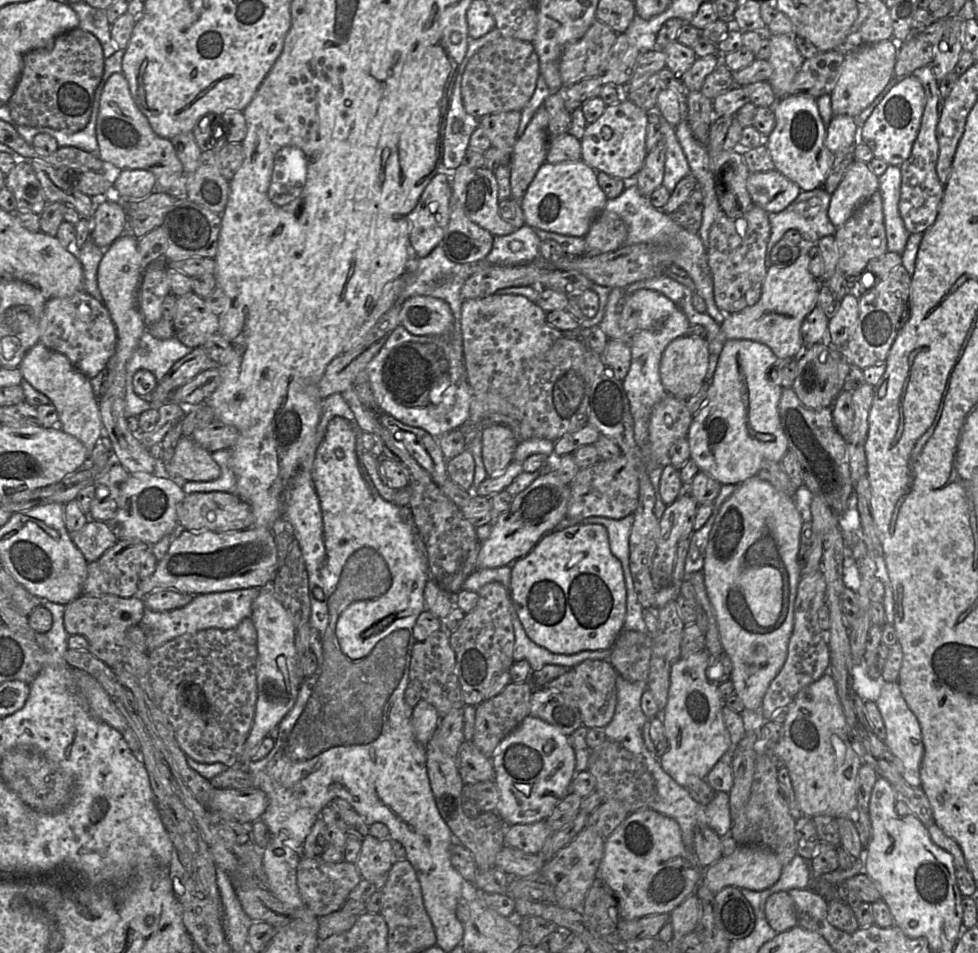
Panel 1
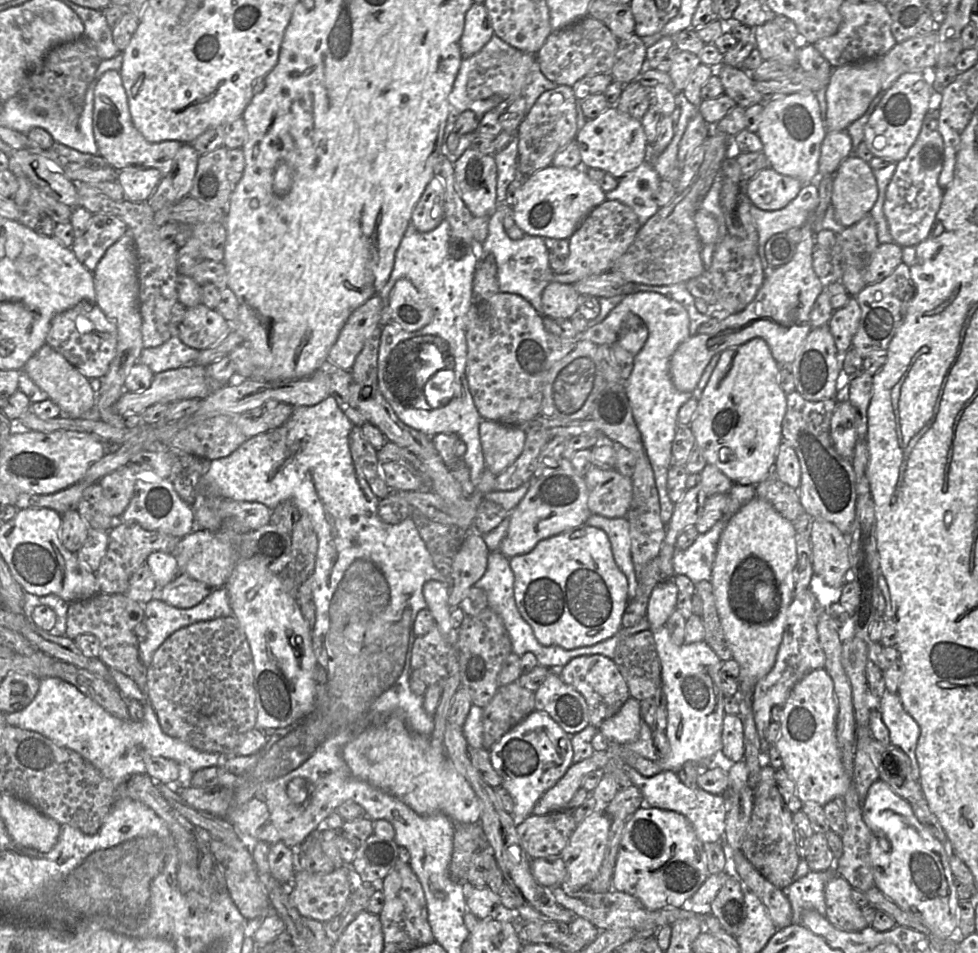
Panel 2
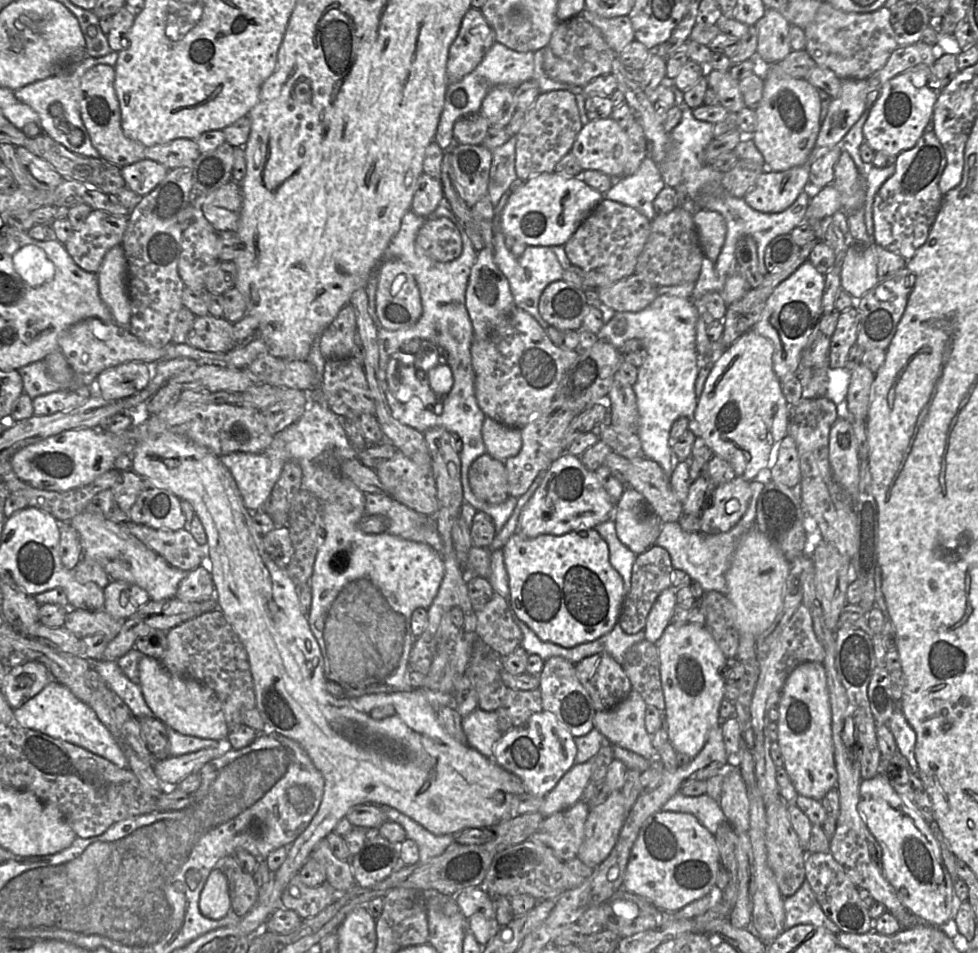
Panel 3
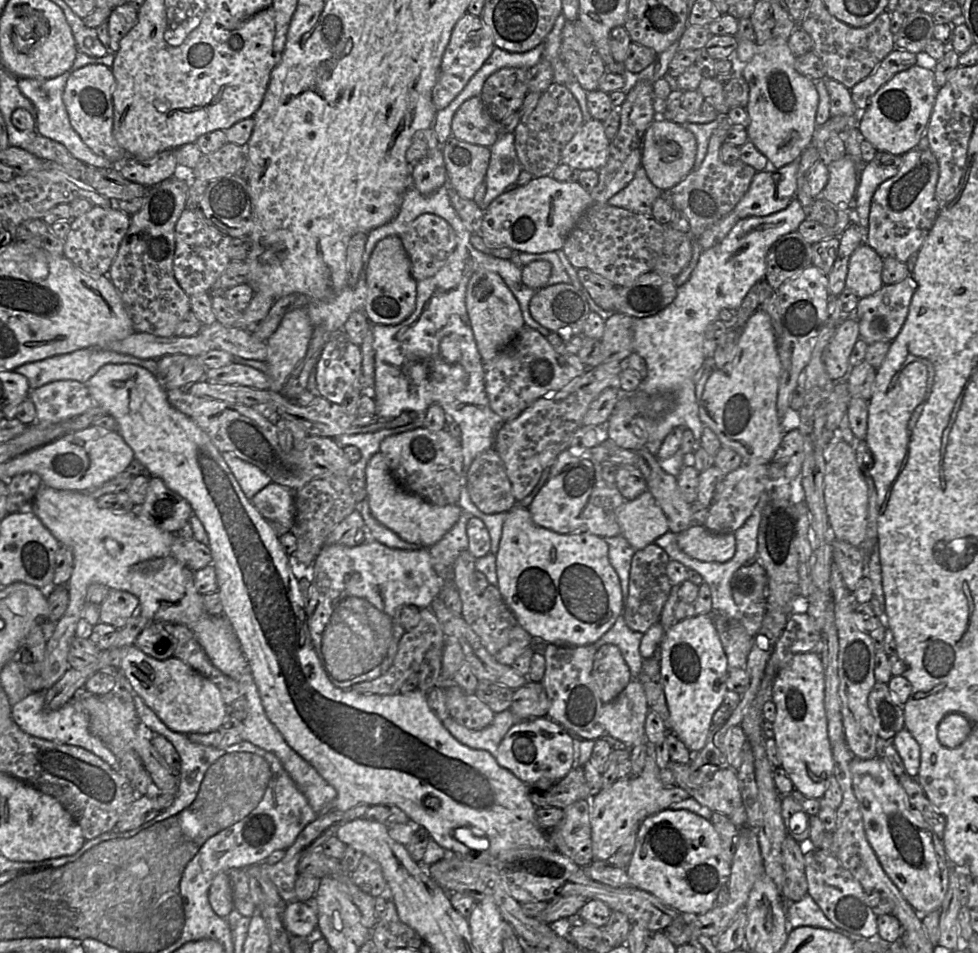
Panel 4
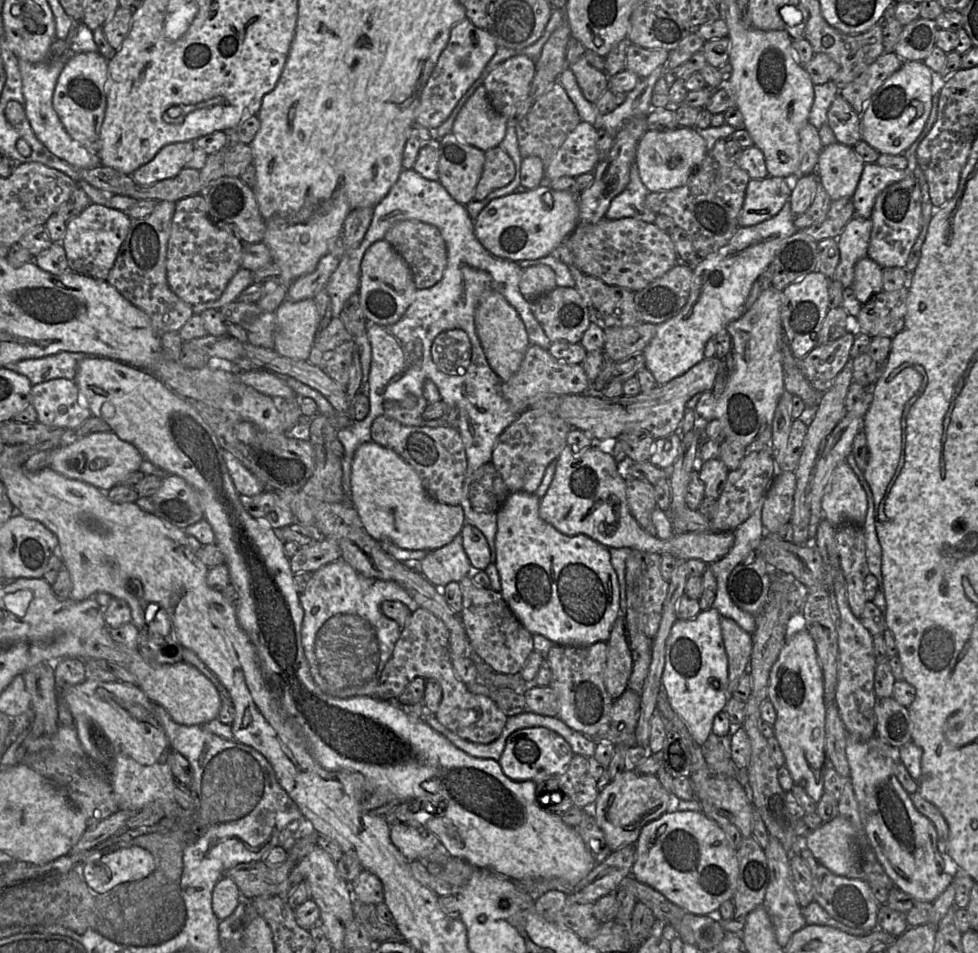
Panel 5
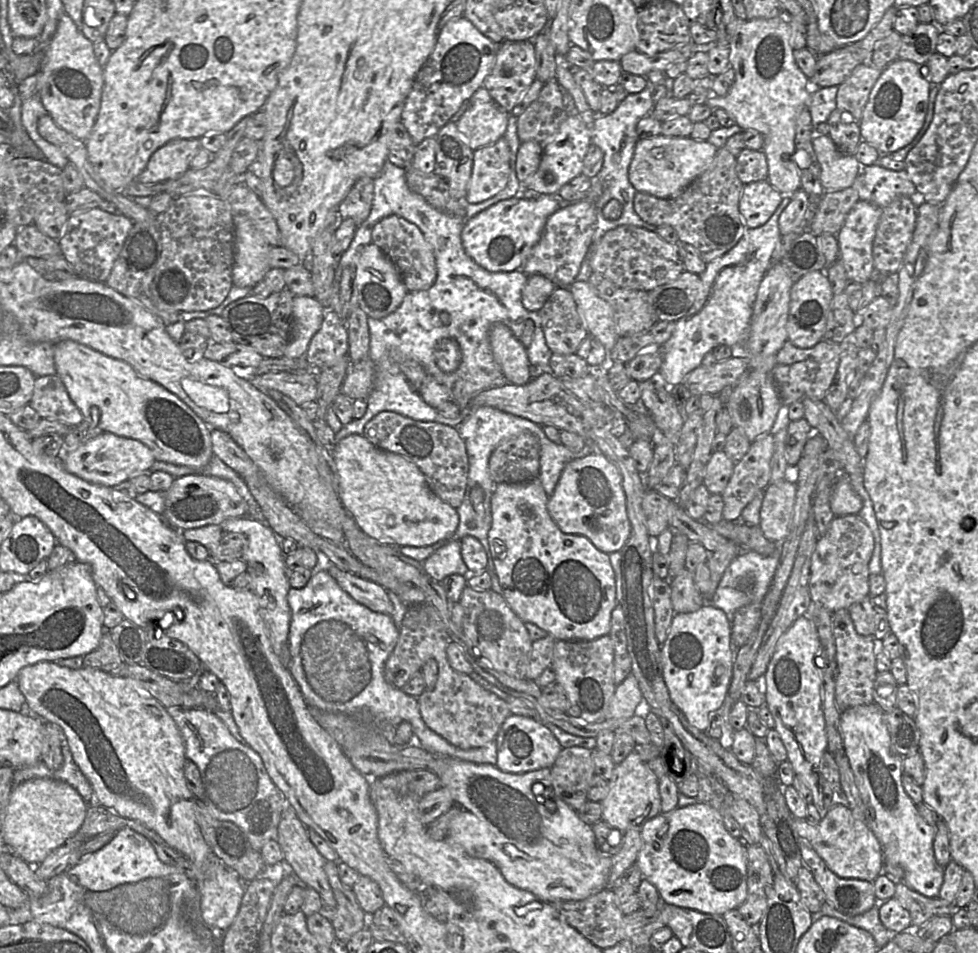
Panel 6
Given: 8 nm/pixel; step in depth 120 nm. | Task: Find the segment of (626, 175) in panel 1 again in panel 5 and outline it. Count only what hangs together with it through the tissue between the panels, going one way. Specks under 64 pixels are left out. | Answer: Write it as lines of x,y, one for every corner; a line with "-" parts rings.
581,121
545,166
540,185
551,186
551,182
561,176
577,177
593,172
599,162
597,139
598,130
593,124

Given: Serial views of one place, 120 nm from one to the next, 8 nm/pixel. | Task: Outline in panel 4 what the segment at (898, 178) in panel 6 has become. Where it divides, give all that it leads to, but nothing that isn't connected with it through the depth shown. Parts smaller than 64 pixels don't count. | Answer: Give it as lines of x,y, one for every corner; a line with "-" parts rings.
874,160
864,164
854,197
854,222
852,223
859,223
865,230
867,229
871,201
876,189
897,172
898,167
884,166

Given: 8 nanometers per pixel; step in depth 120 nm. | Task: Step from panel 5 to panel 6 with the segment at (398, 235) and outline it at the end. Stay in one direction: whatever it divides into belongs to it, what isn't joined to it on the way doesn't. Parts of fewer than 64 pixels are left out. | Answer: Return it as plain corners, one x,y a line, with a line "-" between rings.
390,215
372,229
372,243
377,245
395,264
409,292
430,288
437,277
433,246
425,239
421,229
399,215

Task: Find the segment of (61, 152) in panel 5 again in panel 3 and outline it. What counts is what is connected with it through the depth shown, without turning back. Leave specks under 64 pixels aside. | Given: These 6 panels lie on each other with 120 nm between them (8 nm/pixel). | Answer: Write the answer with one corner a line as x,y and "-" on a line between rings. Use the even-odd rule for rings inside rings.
114,51
99,58
93,58
91,56
84,56
83,58
73,58
70,62
58,69
55,75
44,80
39,80
27,84
15,90
14,95
20,102
30,106
38,114
42,134
48,135
54,141
60,143
66,149
72,151
73,153
91,158
101,158
100,153
93,146
89,133
81,119
79,110
79,85
81,77
93,66
105,64
115,67
117,64
117,60
118,52
-
52,103
59,103
61,105
61,116
54,117
49,113
49,107
-
62,120
65,120
72,126
79,128
84,133
85,138
82,145
73,146
69,142
67,135
61,129
59,129
59,124

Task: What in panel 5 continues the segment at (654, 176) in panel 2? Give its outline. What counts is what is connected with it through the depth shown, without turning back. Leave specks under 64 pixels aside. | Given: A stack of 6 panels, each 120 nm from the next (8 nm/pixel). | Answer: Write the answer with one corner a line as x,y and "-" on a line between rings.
635,162
630,168
630,180
626,188
614,197
605,214
607,219
632,217
654,223
657,213
645,205
645,198
651,191
642,182

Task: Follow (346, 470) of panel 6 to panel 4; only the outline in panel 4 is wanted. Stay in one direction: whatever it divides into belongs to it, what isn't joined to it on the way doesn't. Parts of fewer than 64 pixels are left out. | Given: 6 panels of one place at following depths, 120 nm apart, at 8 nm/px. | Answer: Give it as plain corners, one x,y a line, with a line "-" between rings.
381,451
368,461
365,476
366,498
372,516
408,543
430,548
443,538
460,517
462,510
457,504
434,505
403,489
392,477

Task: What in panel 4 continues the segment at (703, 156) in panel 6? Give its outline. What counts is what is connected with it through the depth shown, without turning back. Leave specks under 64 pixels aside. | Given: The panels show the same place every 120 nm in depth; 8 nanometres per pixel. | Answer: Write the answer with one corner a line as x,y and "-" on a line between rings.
660,118
651,123
644,136
641,166
651,182
665,191
682,181
693,169
697,153
695,136
684,126

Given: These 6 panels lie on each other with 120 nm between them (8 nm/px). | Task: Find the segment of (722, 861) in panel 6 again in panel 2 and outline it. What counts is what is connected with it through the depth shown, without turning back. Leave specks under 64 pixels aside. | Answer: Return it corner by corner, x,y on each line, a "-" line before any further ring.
644,805
626,821
614,867
613,889
632,895
651,911
682,908
709,875
704,844
682,814

